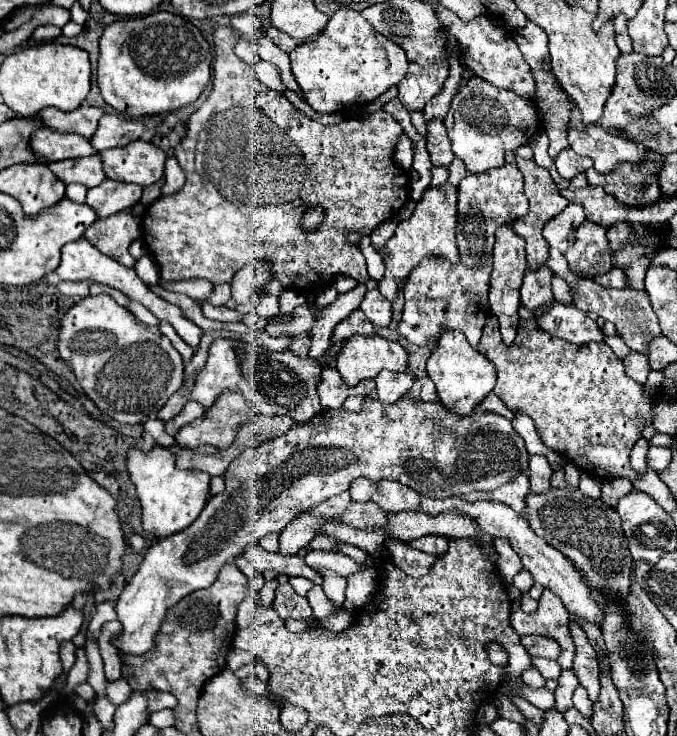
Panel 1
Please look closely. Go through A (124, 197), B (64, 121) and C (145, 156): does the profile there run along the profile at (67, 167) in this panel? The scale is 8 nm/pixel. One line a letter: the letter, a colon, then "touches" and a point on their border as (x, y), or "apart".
A: touches (98, 184)
B: apart
C: touches (101, 164)

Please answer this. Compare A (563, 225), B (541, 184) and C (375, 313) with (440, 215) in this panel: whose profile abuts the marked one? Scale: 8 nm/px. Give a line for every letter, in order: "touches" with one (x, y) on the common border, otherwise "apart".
A: apart
B: apart
C: touches (383, 295)

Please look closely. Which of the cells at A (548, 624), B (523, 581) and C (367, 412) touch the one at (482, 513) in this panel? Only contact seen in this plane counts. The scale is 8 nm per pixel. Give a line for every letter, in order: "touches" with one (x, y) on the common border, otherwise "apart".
A: touches (560, 599)
B: touches (529, 573)
C: touches (440, 498)

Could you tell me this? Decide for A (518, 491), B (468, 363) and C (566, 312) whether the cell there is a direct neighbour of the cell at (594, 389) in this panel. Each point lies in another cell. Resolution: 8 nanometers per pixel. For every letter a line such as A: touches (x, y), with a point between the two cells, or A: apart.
A: apart
B: touches (493, 364)
C: touches (560, 337)

